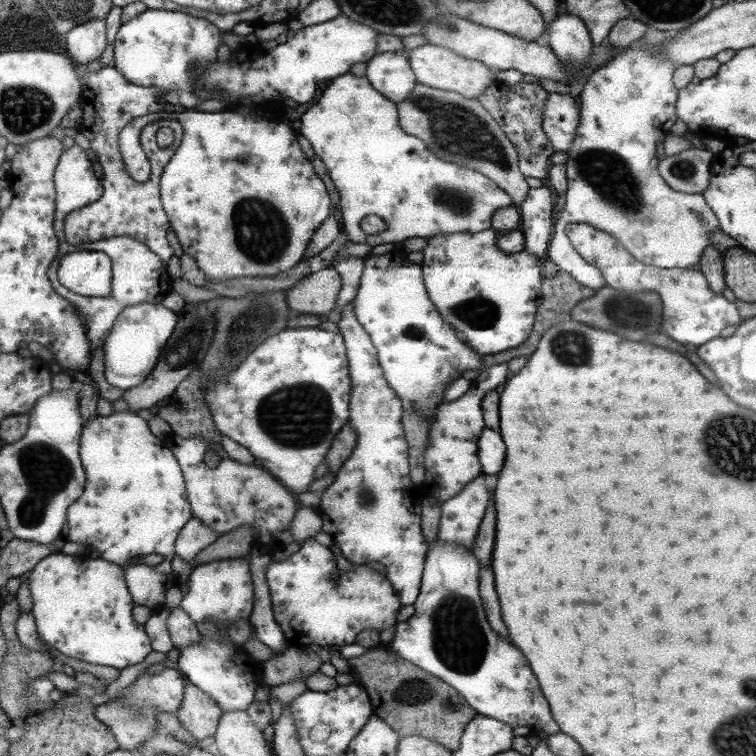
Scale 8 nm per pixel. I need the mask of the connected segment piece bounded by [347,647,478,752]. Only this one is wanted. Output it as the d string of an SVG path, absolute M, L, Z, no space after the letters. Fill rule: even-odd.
M379 647L366 650L362 656L349 658L347 664L356 683L369 693L373 714L389 723L400 738L422 735L452 752L461 749L466 725L478 716L478 712L466 702L460 691L400 655Z

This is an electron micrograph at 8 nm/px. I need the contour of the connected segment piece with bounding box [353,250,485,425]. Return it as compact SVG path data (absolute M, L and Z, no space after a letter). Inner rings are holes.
M394 250L378 257L365 258L365 270L361 276L361 288L354 298L354 310L357 320L373 339L373 345L378 349L378 358L388 383L402 400L405 411L416 411L426 415L429 425L434 423L438 408L444 403L446 388L462 377L465 370L485 370L482 359L484 354L478 354L470 344L460 339L454 326L446 322L430 300L420 264L414 264L406 258L404 252Z

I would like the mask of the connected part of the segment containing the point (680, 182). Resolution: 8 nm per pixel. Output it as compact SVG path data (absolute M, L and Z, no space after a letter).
M692 147L661 163L662 178L677 192L700 194L708 189L716 156L707 148Z

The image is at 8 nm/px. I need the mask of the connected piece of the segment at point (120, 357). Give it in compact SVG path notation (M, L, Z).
M162 303L126 306L118 314L116 324L113 325L112 332L109 333L108 340L103 346L105 377L108 384L122 390L141 385L160 360L162 349L173 336L177 322L177 313L163 306Z

